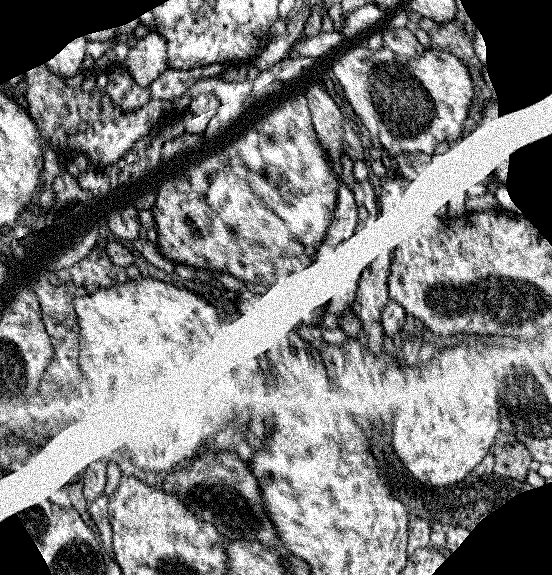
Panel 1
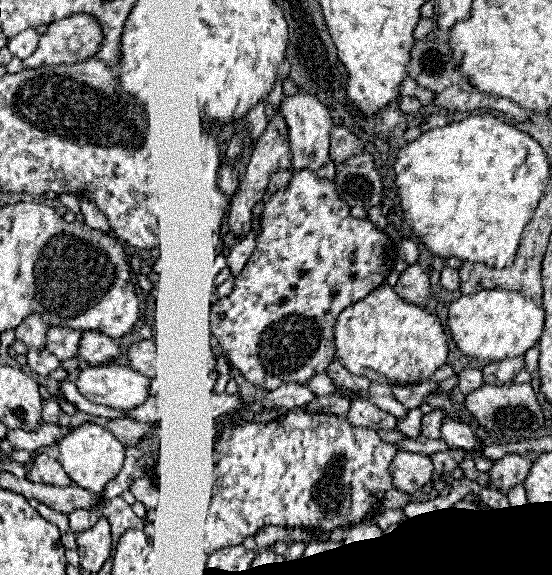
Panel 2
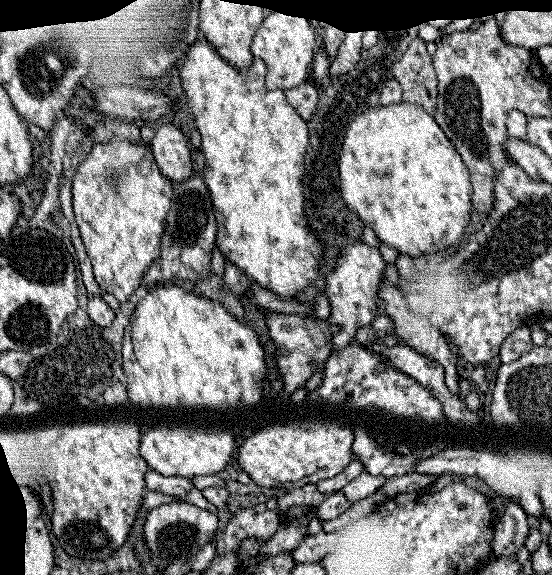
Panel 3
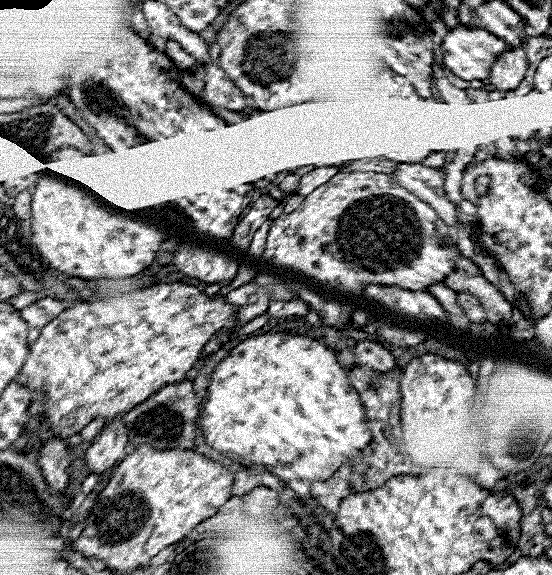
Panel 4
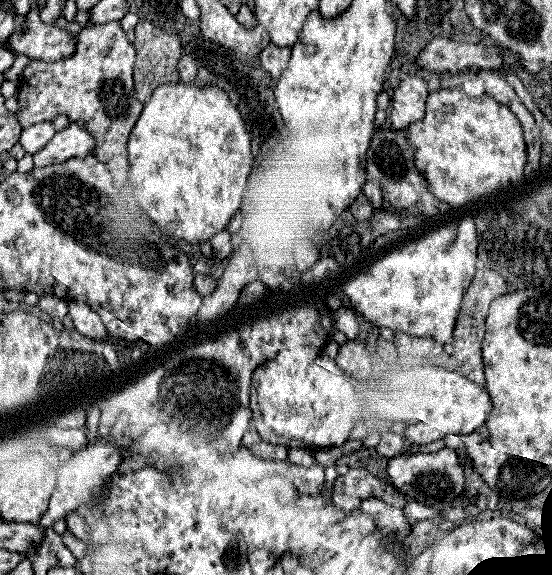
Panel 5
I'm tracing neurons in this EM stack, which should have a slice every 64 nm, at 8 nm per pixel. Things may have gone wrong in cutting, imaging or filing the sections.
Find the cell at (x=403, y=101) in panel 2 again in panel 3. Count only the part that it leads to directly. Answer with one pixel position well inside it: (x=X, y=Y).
(x=240, y=286)

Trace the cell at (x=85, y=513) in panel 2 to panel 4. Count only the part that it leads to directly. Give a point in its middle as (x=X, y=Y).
(x=535, y=3)

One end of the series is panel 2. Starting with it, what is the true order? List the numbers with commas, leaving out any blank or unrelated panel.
2, 5, 3, 1, 4

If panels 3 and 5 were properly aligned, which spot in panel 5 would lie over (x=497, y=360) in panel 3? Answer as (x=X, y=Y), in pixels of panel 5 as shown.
(x=113, y=340)

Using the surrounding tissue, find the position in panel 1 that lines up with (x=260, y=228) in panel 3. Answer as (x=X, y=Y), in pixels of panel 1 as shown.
(x=317, y=477)

